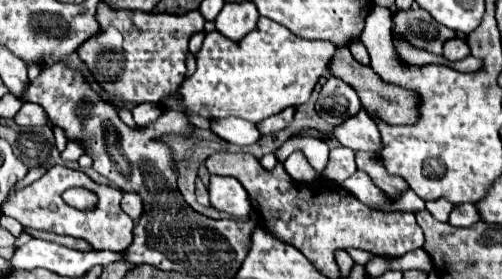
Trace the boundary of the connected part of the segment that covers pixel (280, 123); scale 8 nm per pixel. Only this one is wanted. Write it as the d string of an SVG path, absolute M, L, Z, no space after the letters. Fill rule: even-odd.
M278 113L278 115L272 115L272 117L268 117L268 119L264 119L262 123L258 123L258 131L260 131L262 135L276 133L276 131L280 131L280 129L284 129L284 127L286 127L286 121L282 119L280 113Z

